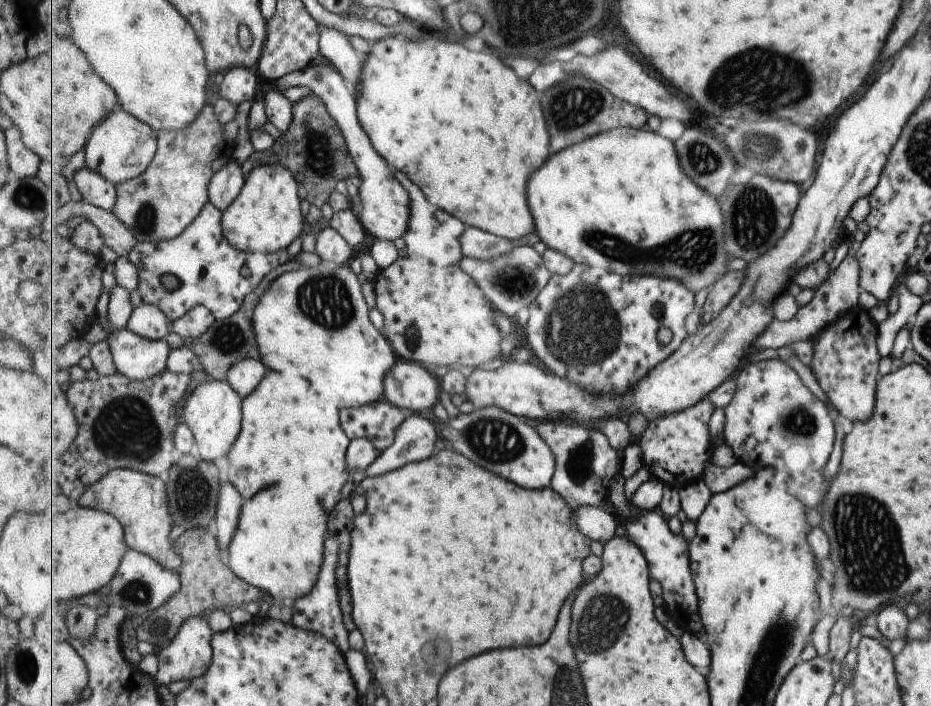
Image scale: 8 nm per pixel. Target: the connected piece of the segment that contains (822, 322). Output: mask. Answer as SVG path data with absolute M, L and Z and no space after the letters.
M847 252L839 265L830 272L827 280L814 290L814 295L809 304L801 307L800 312L793 320L775 319L770 328L757 340L755 351L780 349L787 344L793 344L793 342L811 341L826 325L833 324L847 311L855 309L858 306L857 296L859 296L858 264L854 254Z

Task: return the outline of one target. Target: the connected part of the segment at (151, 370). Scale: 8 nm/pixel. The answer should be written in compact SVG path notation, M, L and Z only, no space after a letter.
M127 328L112 331L108 341L119 372L130 379L144 381L167 370L172 349L165 340L146 339Z

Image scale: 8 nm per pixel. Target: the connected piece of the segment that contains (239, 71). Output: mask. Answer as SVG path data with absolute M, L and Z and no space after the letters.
M236 67L226 72L220 84L220 98L239 106L245 101L254 101L259 92L259 78L256 68Z

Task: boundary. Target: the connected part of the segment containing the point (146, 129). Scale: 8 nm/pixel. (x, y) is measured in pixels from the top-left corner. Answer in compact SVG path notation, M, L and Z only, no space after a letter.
M121 108L96 126L83 150L82 162L116 185L143 174L155 160L158 145L158 131Z

